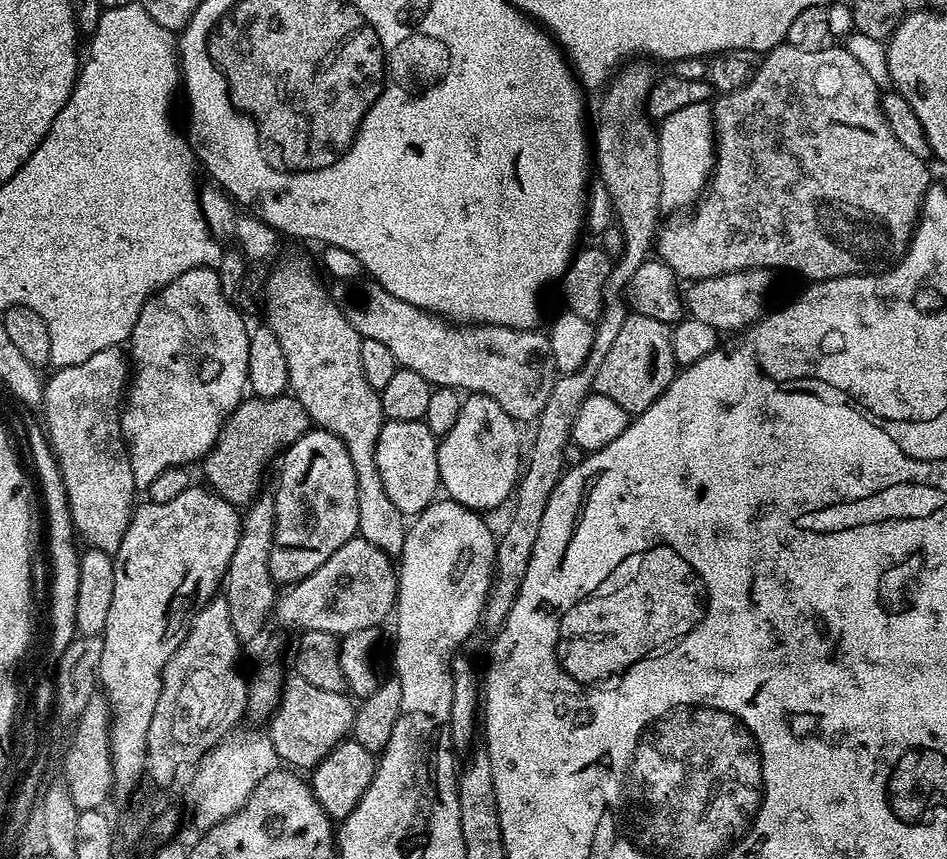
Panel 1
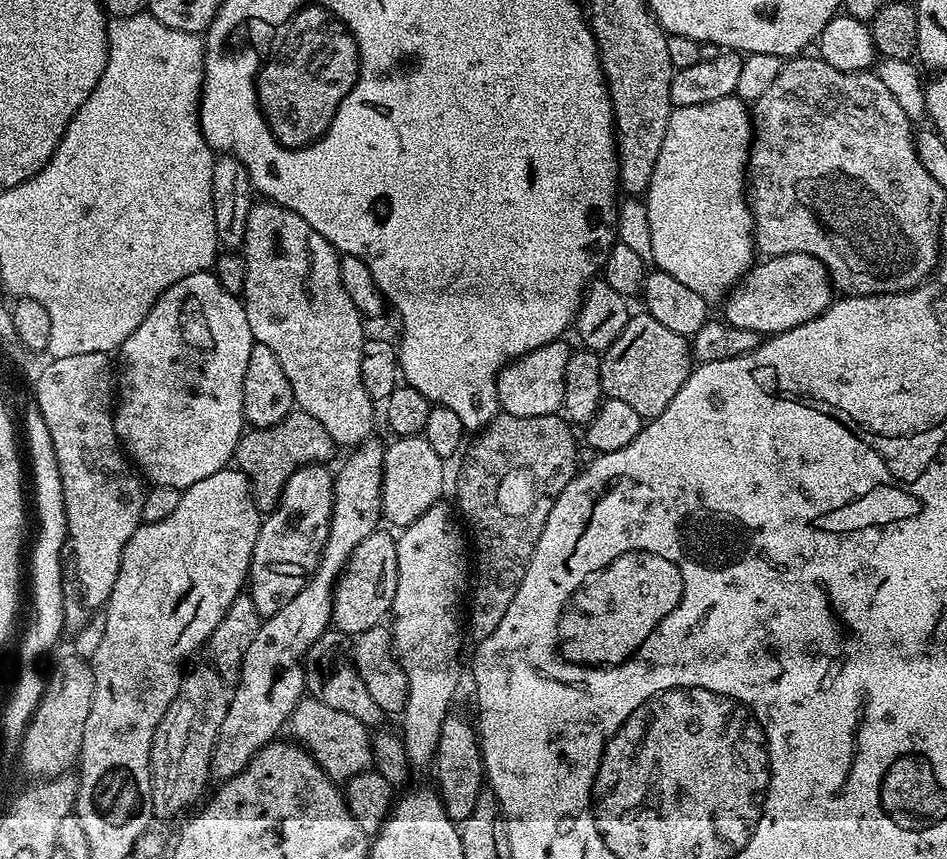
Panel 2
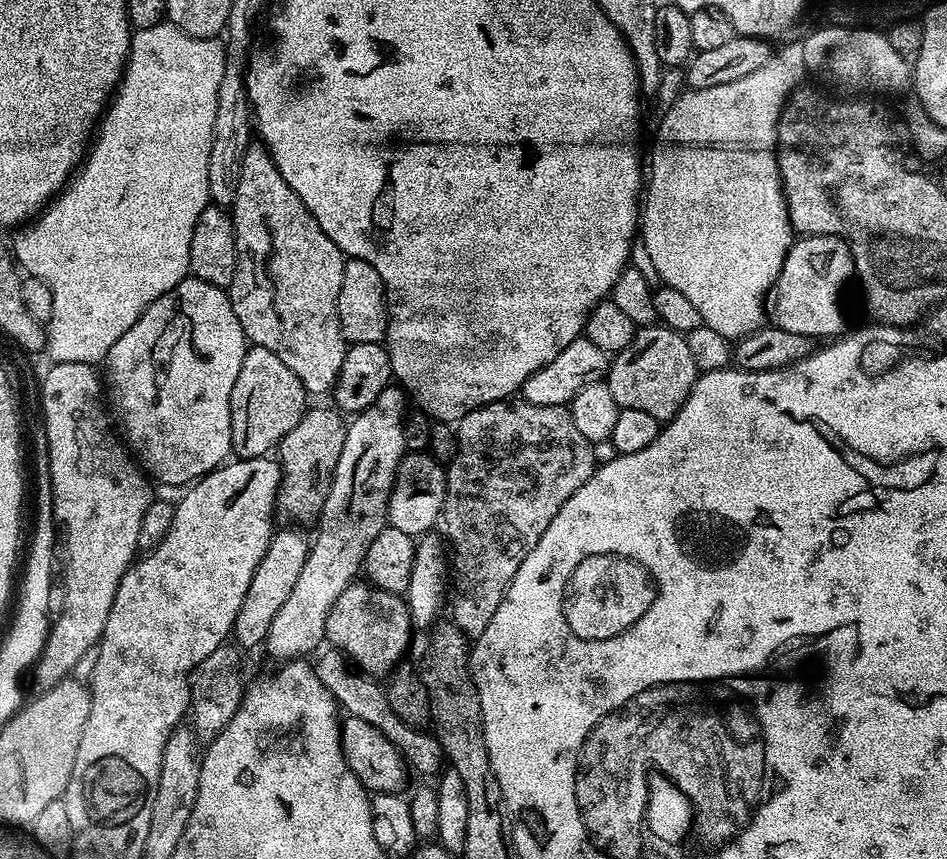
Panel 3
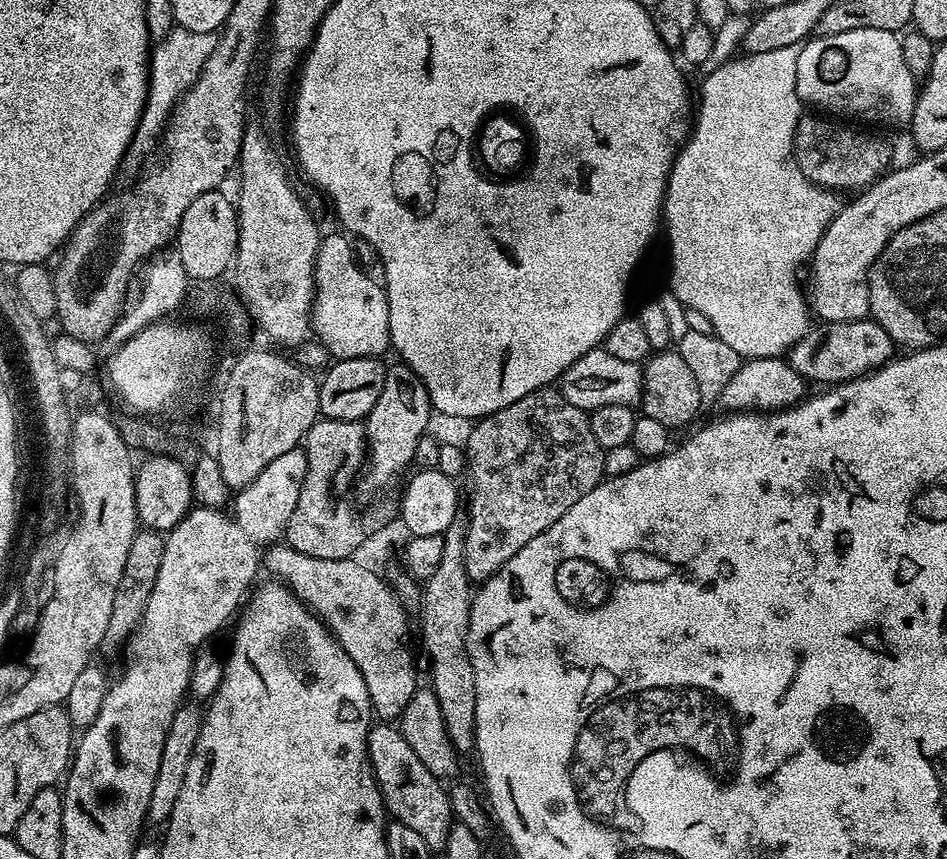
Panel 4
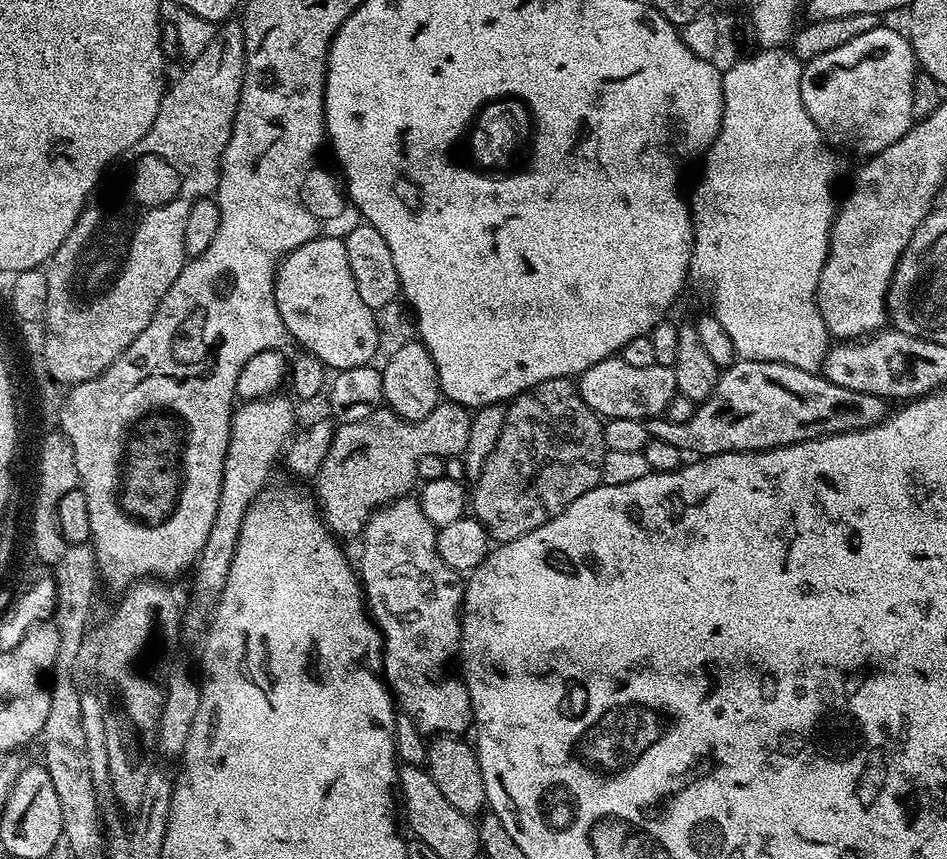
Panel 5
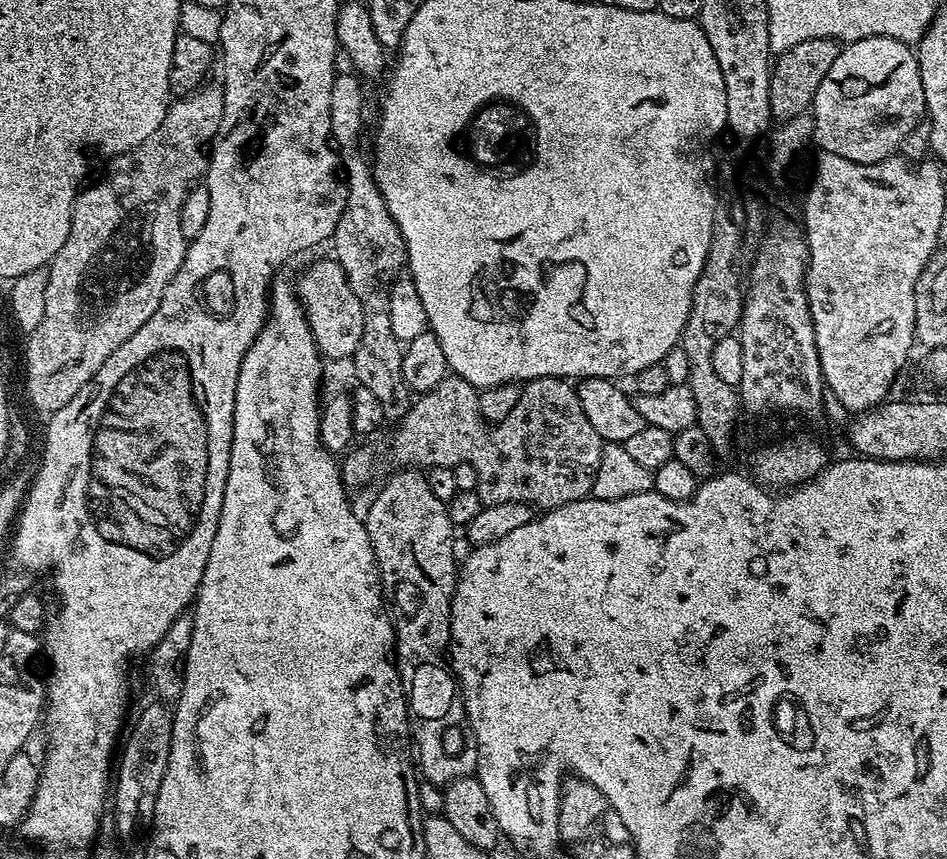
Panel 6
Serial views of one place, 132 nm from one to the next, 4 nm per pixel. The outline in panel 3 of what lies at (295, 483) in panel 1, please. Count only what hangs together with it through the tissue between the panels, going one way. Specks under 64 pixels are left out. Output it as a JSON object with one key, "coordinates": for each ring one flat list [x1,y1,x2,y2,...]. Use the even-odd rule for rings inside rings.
{"coordinates":[[292,526,280,531,273,535,262,562,258,562,258,570,254,570,254,578,250,578,250,590,246,590,246,598,242,598,242,606,238,606,238,618,234,618,232,636,235,643,244,650,247,648,259,649,263,645,264,639,270,634,270,622,274,622,274,614,278,614,278,610,282,610,282,605,286,603,286,598,290,598,290,590,294,590,294,582,298,582,298,574,302,574,302,566,308,557,310,540,309,537,306,538,300,533,303,531]]}

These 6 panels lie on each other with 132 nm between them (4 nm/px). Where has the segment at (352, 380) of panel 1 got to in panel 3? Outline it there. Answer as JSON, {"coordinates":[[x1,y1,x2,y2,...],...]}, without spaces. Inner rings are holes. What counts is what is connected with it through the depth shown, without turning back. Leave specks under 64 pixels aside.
{"coordinates":[[253,142,246,150,230,215,236,231,236,269,232,284,226,291,230,306,234,306,234,315,238,322,242,322,245,337,253,345,266,347,271,353,278,354,298,376,309,397,327,397,340,376,344,355,348,352,338,318,338,294,342,290,346,259,344,253,334,246,330,238,326,238,322,226,314,222,314,214,306,210,302,198,286,186,286,178,282,178,263,143]]}

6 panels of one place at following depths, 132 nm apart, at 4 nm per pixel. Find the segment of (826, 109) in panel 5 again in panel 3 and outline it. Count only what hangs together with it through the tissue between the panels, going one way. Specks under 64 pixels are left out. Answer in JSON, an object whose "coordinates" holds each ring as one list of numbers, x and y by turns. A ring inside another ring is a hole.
{"coordinates":[[864,26,820,28,802,40,804,66,809,73,817,72,824,80,849,88,852,94,900,92,910,84,910,64,890,46,887,35],[872,91,872,92,868,92]]}

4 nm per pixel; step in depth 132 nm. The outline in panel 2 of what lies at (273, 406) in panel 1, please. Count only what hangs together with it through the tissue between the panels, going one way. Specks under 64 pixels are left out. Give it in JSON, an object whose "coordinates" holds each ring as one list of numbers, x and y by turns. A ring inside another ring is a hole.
{"coordinates":[[293,410,276,425,265,428,249,427,243,433,236,447,234,464,244,473,252,485,254,506,267,514,275,510,280,501,282,490,294,474,304,464,324,464,337,451,338,445,326,434,326,426,318,422,318,418,310,418,310,414]]}

